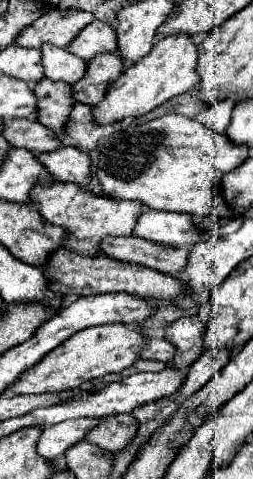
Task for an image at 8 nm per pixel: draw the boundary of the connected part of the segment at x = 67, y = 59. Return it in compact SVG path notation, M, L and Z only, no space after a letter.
M43 43L41 47L41 65L43 75L53 81L65 81L65 83L77 83L83 77L85 61L71 55L67 49L55 47L51 43Z

